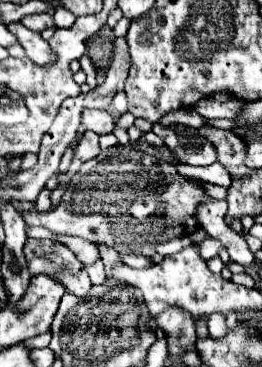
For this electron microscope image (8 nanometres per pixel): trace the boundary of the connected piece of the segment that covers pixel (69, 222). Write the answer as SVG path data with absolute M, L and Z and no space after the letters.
M145 138L133 142L133 144L117 144L109 150L101 150L97 158L85 162L81 170L71 178L67 192L61 198L61 204L53 212L37 212L33 210L19 210L25 224L29 226L45 226L57 234L69 234L79 236L91 242L101 242L101 228L107 228L107 238L103 240L107 246L115 248L123 254L143 254L153 256L155 246L161 242L167 242L171 238L179 238L185 234L191 234L197 226L195 220L195 208L209 200L209 196L187 176L181 176L175 168L175 164L157 164L159 150L145 142Z

